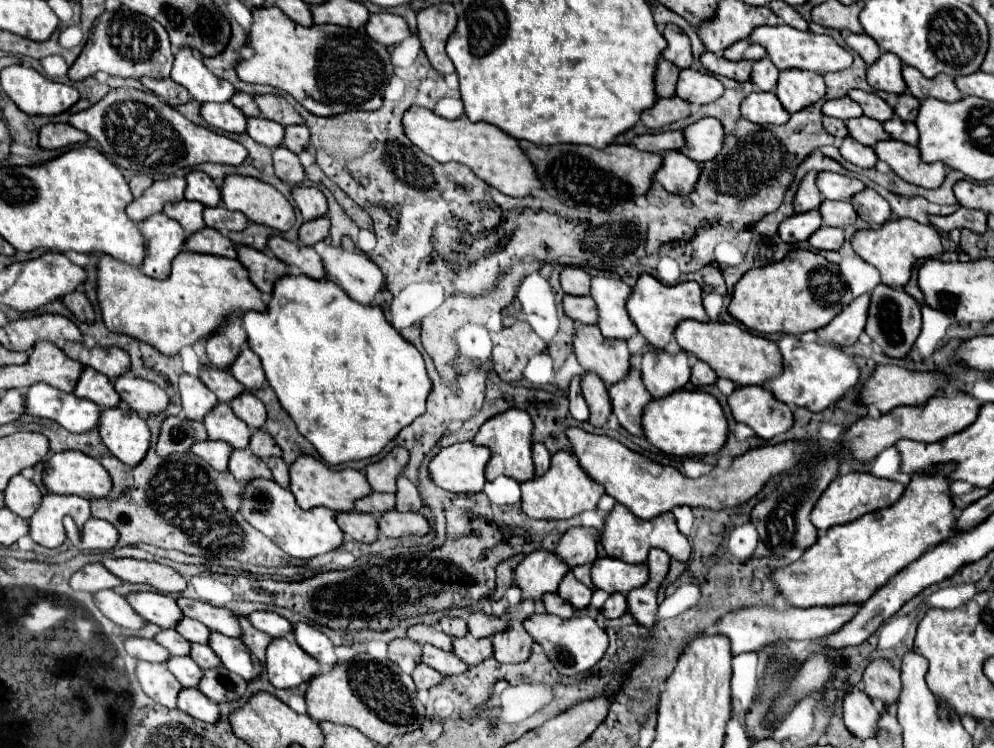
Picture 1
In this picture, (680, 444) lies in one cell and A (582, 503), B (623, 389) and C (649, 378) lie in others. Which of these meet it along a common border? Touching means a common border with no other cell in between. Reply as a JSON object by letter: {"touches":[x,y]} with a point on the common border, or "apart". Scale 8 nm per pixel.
{"A":"apart","B":{"touches":[641,417]},"C":{"touches":[668,394]}}

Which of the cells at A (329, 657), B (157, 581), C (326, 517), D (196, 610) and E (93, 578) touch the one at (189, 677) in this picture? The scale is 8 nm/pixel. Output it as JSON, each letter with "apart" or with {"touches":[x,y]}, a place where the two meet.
{"A":"apart","B":"apart","C":"apart","D":"apart","E":"apart"}

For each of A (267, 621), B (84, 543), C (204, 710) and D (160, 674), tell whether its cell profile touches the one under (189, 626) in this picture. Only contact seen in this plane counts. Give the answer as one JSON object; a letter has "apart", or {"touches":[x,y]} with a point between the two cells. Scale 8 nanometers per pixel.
{"A":"apart","B":"apart","C":"apart","D":"apart"}

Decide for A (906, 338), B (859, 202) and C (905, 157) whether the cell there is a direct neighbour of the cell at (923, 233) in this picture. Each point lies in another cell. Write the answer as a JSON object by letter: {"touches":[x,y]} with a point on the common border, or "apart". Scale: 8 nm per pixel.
{"A":{"touches":[887,285]},"B":{"touches":[883,223]},"C":"apart"}

